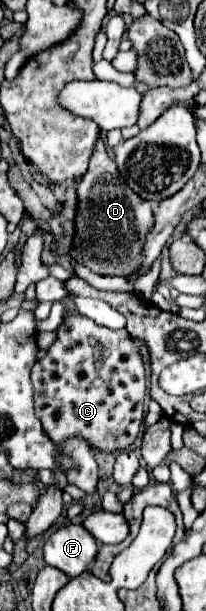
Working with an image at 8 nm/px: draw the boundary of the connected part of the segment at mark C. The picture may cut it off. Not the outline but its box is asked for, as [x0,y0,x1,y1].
[31,312,145,452]

